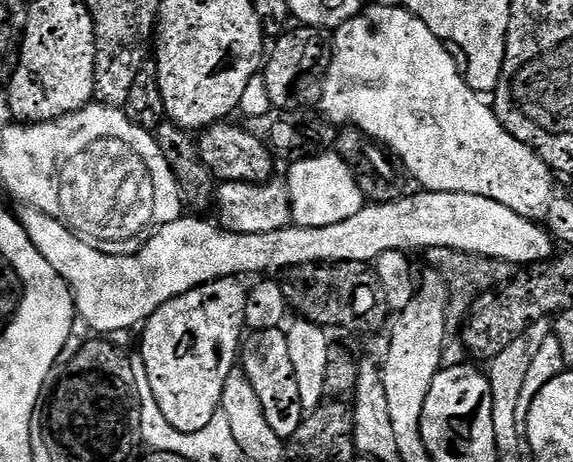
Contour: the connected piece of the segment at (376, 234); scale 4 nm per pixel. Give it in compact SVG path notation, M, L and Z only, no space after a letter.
M417 191L418 193L401 196L394 202L367 204L353 217L334 226L302 227L289 225L274 229L274 233L246 233L239 235L225 231L215 222L207 223L204 219L181 217L159 228L151 236L152 240L137 255L111 255L111 250L101 249L89 240L79 236L67 223L47 215L35 205L21 206L18 218L26 229L30 241L54 265L58 274L66 280L76 301L76 313L93 327L93 332L128 331L131 327L139 328L166 301L178 297L195 287L206 285L215 279L230 279L256 275L264 277L269 273L283 273L290 267L321 262L332 263L367 263L376 262L386 252L400 251L410 253L416 249L429 251L434 248L466 252L495 259L500 263L514 263L517 267L529 267L535 263L549 261L555 256L553 236L535 220L522 217L507 209L501 202L492 198L479 197L478 194L454 193L453 191Z

